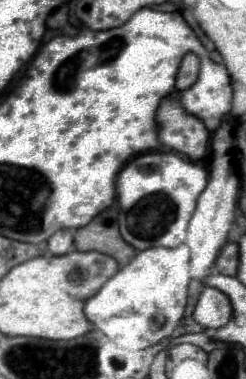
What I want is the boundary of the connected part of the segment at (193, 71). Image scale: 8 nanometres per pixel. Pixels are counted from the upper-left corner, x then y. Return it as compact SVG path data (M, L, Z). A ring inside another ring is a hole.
M188 53L180 65L180 73L178 73L178 79L176 79L176 87L182 91L182 89L188 89L196 77L198 77L198 57L194 53Z

